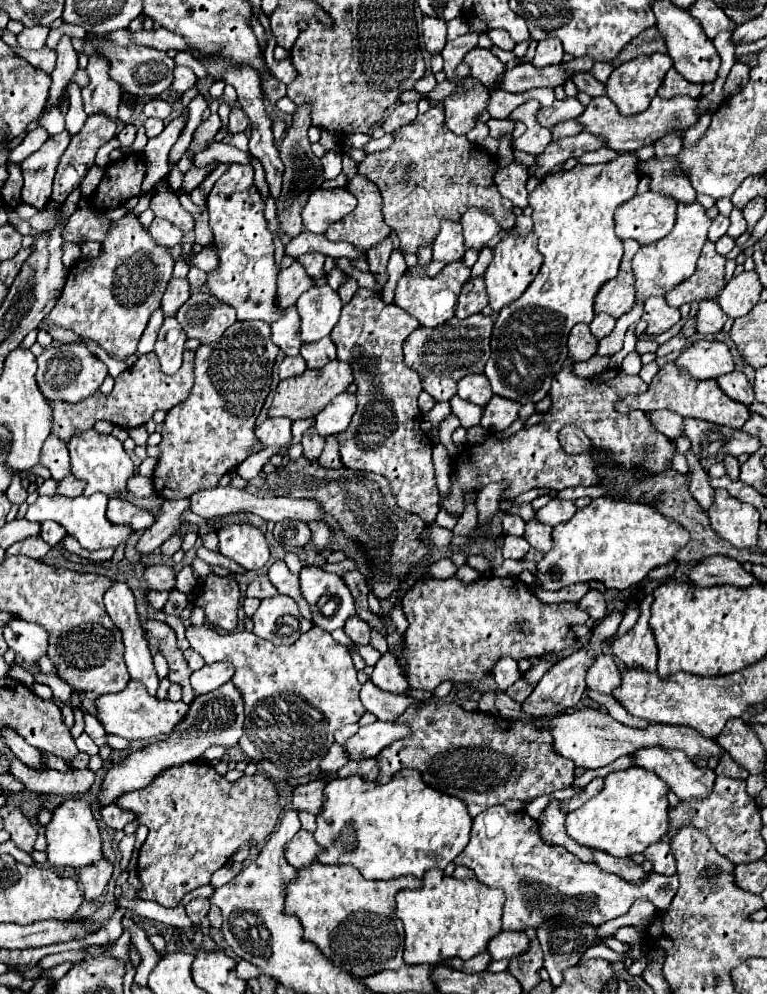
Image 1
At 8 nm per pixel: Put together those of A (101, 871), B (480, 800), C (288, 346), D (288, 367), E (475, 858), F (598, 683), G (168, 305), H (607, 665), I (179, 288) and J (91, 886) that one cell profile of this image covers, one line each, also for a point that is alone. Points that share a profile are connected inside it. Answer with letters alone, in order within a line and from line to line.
A J
B
C
D
E
F H
G I

